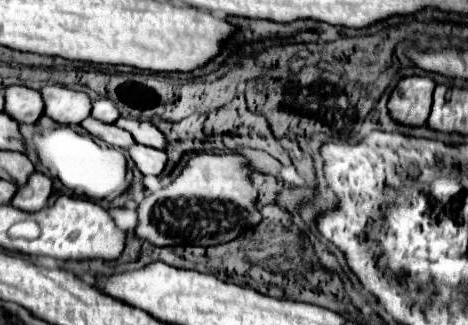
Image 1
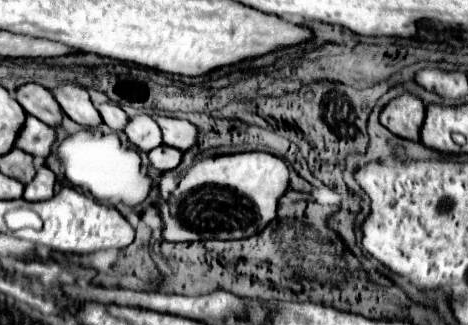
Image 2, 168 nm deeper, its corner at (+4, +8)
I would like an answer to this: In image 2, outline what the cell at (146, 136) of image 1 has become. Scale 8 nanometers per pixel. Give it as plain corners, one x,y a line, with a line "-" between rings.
152,116
152,118
162,128
164,144
174,146
182,152
190,150
196,144
198,128
194,124
190,124
188,120
178,120
178,118
170,118
170,116

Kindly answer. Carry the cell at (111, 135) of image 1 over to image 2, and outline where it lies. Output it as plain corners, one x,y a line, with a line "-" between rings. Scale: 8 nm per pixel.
150,114
132,116
124,134
142,152
150,152
162,144
162,132

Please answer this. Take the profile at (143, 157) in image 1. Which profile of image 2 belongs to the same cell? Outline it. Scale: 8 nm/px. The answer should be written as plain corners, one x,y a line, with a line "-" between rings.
162,144
160,148
154,148
152,152
148,152
148,158
154,168
158,168
160,172
168,172
168,170
174,170
182,162
182,154
184,154
182,150

